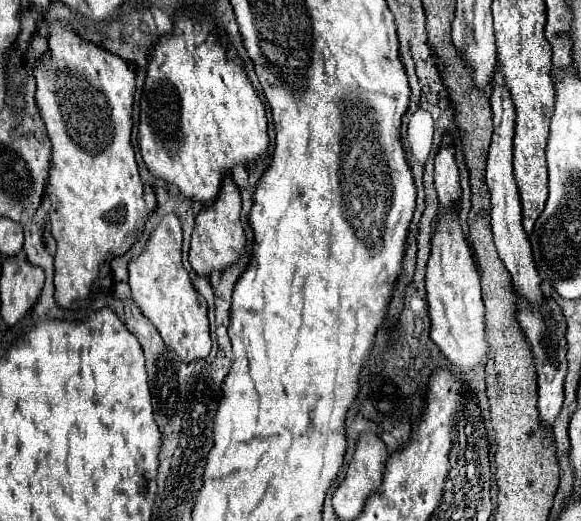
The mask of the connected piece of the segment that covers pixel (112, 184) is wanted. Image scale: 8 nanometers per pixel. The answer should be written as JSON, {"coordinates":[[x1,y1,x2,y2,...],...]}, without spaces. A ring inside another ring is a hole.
{"coordinates":[[48,22,48,34,48,52,34,68,36,106,52,142,48,182,51,191,51,233,56,240,56,302,64,308,70,308,74,300,88,298,102,262,124,254,136,242,144,230,148,210,142,198,142,180,130,142,134,72,120,56,78,36,70,22]]}

